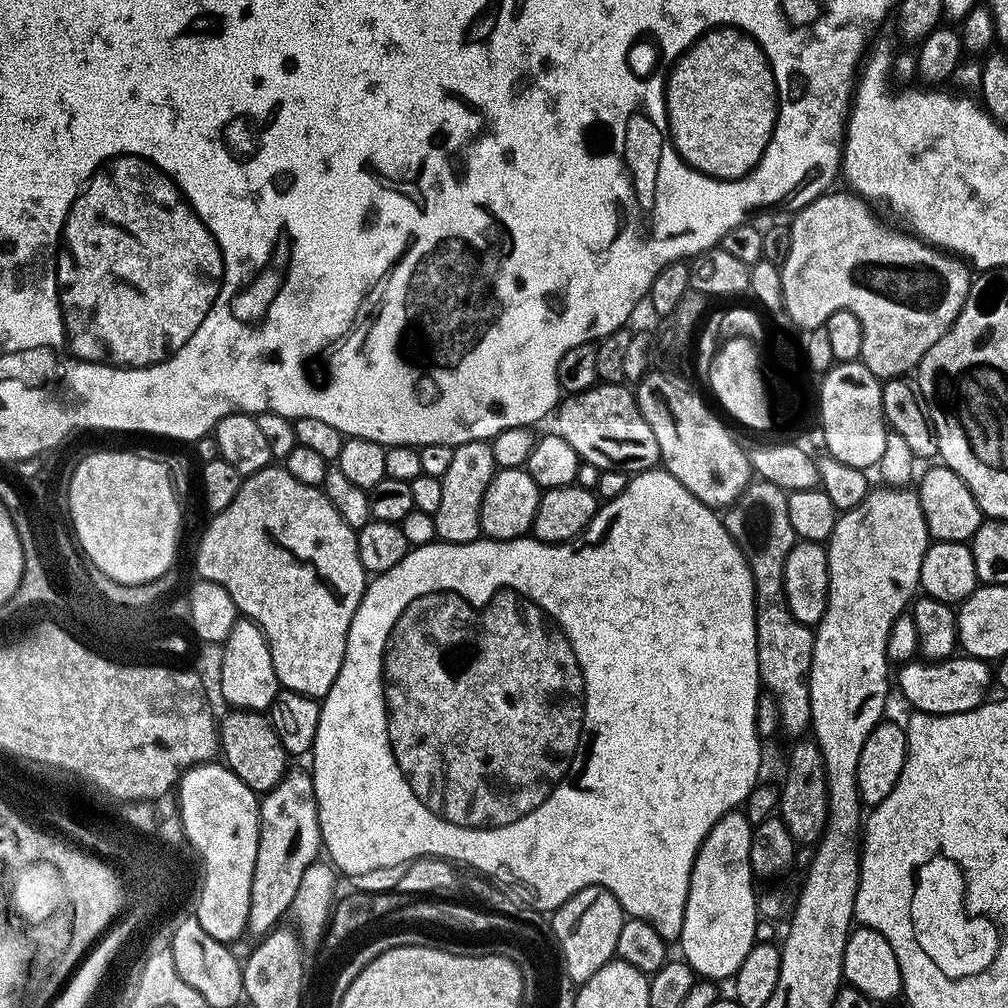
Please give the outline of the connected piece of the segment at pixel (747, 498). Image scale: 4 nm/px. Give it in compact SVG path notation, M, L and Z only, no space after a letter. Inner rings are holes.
M753 479L751 484L742 490L742 494L733 504L729 504L723 513L724 529L732 535L732 540L740 548L741 554L748 558L750 574L756 587L756 637L758 638L758 662L760 663L760 679L763 687L777 700L780 711L779 727L791 738L800 738L809 731L812 723L810 714L810 694L808 693L808 675L812 669L812 655L816 641L813 629L807 624L800 624L798 618L788 609L784 602L784 575L786 574L786 558L790 550L798 542L794 526L790 526L790 513L786 510L788 492L773 482Z

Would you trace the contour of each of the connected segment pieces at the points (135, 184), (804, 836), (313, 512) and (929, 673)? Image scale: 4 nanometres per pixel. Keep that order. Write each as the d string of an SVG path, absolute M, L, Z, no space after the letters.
M108 152L104 160L96 160L96 168L92 168L92 172L80 180L80 188L72 192L72 200L68 200L68 208L64 208L64 220L60 220L60 232L56 232L56 244L52 244L52 292L56 292L56 316L60 316L60 356L64 356L64 360L72 360L72 364L108 368L108 372L152 372L152 368L164 368L164 364L172 364L172 360L176 360L176 356L180 356L180 352L184 352L184 348L196 340L196 332L204 328L204 320L208 320L208 316L212 316L212 308L220 304L220 296L224 296L224 284L228 284L228 256L224 256L224 244L220 244L220 236L212 232L212 224L204 220L204 212L196 208L196 200L188 196L188 188L180 184L180 176L172 176L172 172L168 172L168 168L164 168L156 156L148 156L148 152Z
M800 738L795 741L788 756L788 769L784 772L784 784L779 785L780 821L790 830L797 845L815 845L828 826L828 779L826 766L822 760L822 750L815 739Z
M269 466L263 468L261 472L255 472L252 476L247 477L240 485L238 498L234 498L234 502L230 502L230 506L226 506L226 510L215 513L211 519L208 529L204 532L204 537L200 540L200 549L196 552L196 568L200 571L199 579L209 580L222 586L222 590L226 590L226 594L230 594L230 598L234 598L237 613L241 617L254 621L264 631L264 637L268 639L268 645L272 651L274 670L281 689L323 698L330 690L330 686L334 686L334 682L342 670L350 626L354 622L356 611L360 608L366 591L366 573L362 566L362 558L358 558L356 532L350 526L346 526L346 522L342 522L342 514L338 514L338 510L334 510L334 506L330 506L330 498L326 498L326 494L320 488L298 482L298 478L294 478L282 466Z
M953 654L943 660L917 658L899 669L900 692L917 712L926 714L962 714L974 710L989 699L988 687L994 684L994 668L987 660L967 654Z

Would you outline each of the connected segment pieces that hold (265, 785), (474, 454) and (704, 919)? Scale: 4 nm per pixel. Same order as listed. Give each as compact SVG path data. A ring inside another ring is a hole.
M243 710L231 711L221 717L218 735L225 765L258 794L274 789L289 771L289 754L282 746L277 732L273 730L271 721L265 715Z
M475 440L454 447L454 459L450 461L450 470L442 480L442 502L434 516L437 541L445 544L469 544L481 539L480 507L482 494L490 486L492 476L498 471L494 462L491 443L487 440Z
M737 810L735 812L728 812L722 817L715 826L710 830L710 834L706 834L706 838L702 842L702 846L696 855L696 861L692 867L690 874L690 890L686 898L686 910L682 918L682 930L680 931L680 938L678 947L684 951L683 959L687 961L689 967L693 969L697 977L713 982L721 982L727 978L735 977L736 972L742 966L742 962L746 958L746 954L750 954L753 944L757 943L758 936L756 936L756 920L758 921L758 888L755 888L754 877L752 875L752 867L750 866L750 838L752 837L752 829L754 825L745 818L743 811Z

